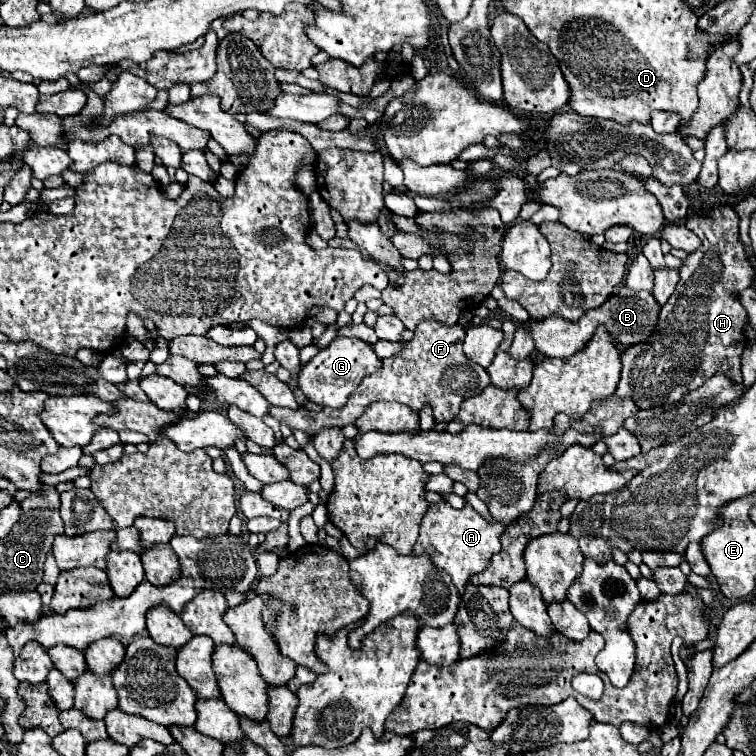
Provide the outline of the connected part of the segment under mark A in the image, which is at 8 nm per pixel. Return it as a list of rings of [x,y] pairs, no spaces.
[[[447,502],[431,504],[423,516],[423,522],[419,528],[419,538],[413,546],[413,552],[423,554],[423,552],[429,552],[429,548],[433,548],[431,562],[453,578],[453,584],[459,592],[465,592],[465,584],[469,582],[469,578],[473,574],[483,572],[489,566],[491,556],[501,550],[501,542],[499,542],[501,532],[505,532],[505,530],[499,522],[489,524],[469,504],[463,510],[455,510]]]

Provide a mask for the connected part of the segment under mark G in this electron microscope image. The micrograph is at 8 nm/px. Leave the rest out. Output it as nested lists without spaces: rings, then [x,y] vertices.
[[[335,338],[325,350],[319,350],[319,354],[309,360],[301,372],[299,372],[299,390],[315,404],[341,408],[349,394],[359,386],[359,380],[365,376],[381,370],[381,358],[375,354],[373,346],[369,342],[363,342],[359,338]]]

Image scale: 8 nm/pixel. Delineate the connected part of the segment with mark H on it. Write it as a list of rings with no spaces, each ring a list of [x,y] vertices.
[[[717,206],[708,212],[689,214],[689,222],[685,224],[691,232],[695,232],[703,240],[703,248],[689,254],[679,268],[681,280],[661,308],[657,330],[645,340],[631,348],[627,348],[621,356],[623,370],[621,380],[615,390],[617,398],[631,398],[639,408],[655,408],[663,404],[679,402],[687,392],[697,390],[707,378],[715,374],[725,374],[731,382],[741,384],[741,354],[745,350],[745,332],[743,326],[747,322],[747,310],[739,300],[739,292],[749,288],[753,282],[753,268],[745,256],[745,250],[739,244],[739,218],[733,206]]]

